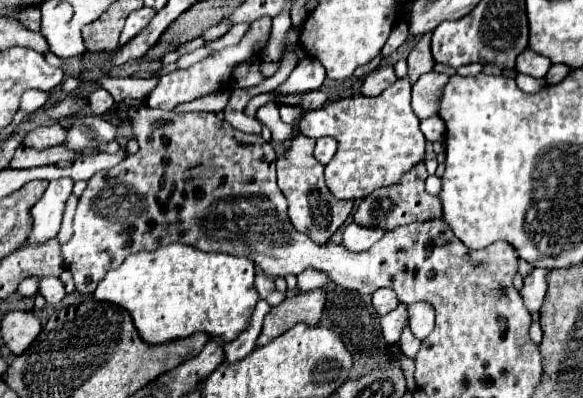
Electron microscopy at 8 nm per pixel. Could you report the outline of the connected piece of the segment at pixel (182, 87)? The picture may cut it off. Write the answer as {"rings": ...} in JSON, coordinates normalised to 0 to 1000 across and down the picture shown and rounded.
{"rings":[[[451,40],[451,45],[444,45],[441,55],[431,60],[431,70],[420,80],[420,90],[413,95],[410,111],[379,121],[379,126],[358,136],[355,146],[348,146],[345,156],[331,161],[331,166],[321,171],[321,176],[297,176],[297,181],[276,191],[273,206],[269,206],[269,216],[249,241],[249,266],[252,266],[252,271],[293,276],[293,271],[304,266],[304,261],[328,256],[328,251],[334,251],[334,246],[348,246],[348,241],[355,241],[355,236],[369,236],[369,231],[389,226],[389,221],[396,216],[400,171],[410,166],[413,156],[434,146],[434,141],[441,136],[441,121],[458,106],[461,80],[465,80],[465,55],[468,55],[465,40]]]}

